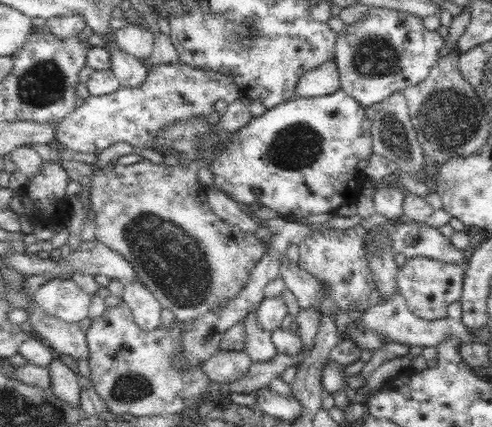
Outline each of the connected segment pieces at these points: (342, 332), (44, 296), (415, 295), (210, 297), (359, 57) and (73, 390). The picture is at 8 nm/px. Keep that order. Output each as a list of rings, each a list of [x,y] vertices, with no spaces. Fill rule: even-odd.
[[[326,226],[318,232],[303,238],[298,244],[299,267],[316,276],[326,285],[330,285],[330,294],[320,304],[316,311],[323,314],[336,313],[337,329],[340,340],[353,340],[360,348],[369,348],[372,353],[381,348],[383,343],[390,342],[386,337],[380,337],[376,333],[370,333],[358,325],[359,314],[372,304],[382,303],[376,288],[376,283],[369,267],[369,261],[363,255],[363,237],[360,237],[354,227],[344,229],[330,228]],[[356,301],[358,308],[351,310]]]
[[[62,277],[47,280],[34,293],[35,301],[46,313],[68,323],[88,318],[90,297],[73,279]]]
[[[416,256],[416,258],[406,259],[405,264],[397,268],[398,288],[401,295],[405,298],[408,308],[414,312],[414,315],[422,319],[439,319],[447,315],[446,306],[451,302],[458,301],[462,292],[464,267],[454,262],[442,262],[432,260],[425,256]]]
[[[142,157],[142,159],[134,162],[130,165],[112,165],[111,163],[102,168],[102,170],[94,169],[96,172],[93,174],[90,188],[90,204],[92,204],[92,209],[96,213],[96,225],[98,225],[98,230],[96,230],[96,240],[105,244],[108,248],[111,248],[114,252],[123,256],[134,269],[135,276],[138,277],[148,290],[154,294],[154,297],[158,299],[161,304],[161,308],[166,308],[170,310],[173,314],[173,318],[179,321],[184,321],[184,323],[190,323],[190,320],[194,318],[200,318],[208,312],[214,312],[214,310],[220,310],[224,308],[228,302],[232,302],[234,298],[240,296],[240,292],[244,289],[244,286],[248,284],[250,276],[252,276],[252,270],[256,266],[256,263],[261,259],[263,255],[263,244],[260,239],[256,239],[254,235],[242,231],[235,224],[232,224],[226,219],[222,219],[210,208],[208,199],[205,195],[204,183],[198,180],[198,170],[200,170],[202,164],[196,159],[192,159],[189,164],[183,167],[167,165],[165,162],[156,164]]]
[[[379,7],[371,9],[371,13],[348,26],[336,38],[334,61],[339,72],[339,88],[362,108],[381,103],[392,92],[424,80],[440,58],[440,48],[445,44],[436,31],[424,29],[422,18]]]
[[[52,358],[48,364],[50,373],[50,390],[64,404],[80,409],[80,387],[76,379],[76,372],[64,364],[60,358]]]

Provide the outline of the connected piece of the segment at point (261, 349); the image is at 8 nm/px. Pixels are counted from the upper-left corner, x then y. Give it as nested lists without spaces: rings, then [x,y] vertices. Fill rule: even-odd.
[[[258,307],[250,309],[243,316],[241,322],[246,331],[244,340],[244,351],[253,362],[270,362],[270,358],[276,358],[276,348],[271,340],[271,332],[265,330],[258,321]]]

